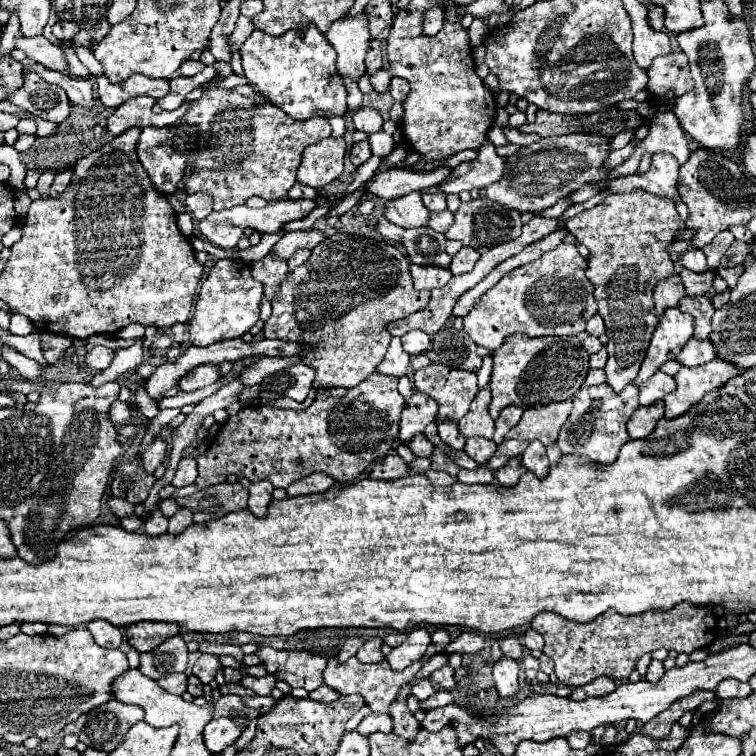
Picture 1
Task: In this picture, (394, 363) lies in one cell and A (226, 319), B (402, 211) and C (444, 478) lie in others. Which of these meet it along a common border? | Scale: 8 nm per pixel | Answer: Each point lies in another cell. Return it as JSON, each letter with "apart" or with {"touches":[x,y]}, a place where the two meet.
{"A":"apart","B":"apart","C":"apart"}

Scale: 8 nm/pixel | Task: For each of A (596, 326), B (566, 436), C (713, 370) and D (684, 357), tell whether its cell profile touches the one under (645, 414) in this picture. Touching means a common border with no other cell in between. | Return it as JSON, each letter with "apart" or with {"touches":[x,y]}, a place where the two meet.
{"A":"apart","B":{"touches":[627,422]},"C":{"touches":[663,408]},"D":"apart"}

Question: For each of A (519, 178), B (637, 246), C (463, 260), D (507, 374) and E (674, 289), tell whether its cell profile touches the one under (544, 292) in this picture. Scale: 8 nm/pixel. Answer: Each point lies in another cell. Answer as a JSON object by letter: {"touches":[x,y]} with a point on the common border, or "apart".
{"A":"apart","B":{"touches":[593,286]},"C":"apart","D":{"touches":[531,336]},"E":"apart"}

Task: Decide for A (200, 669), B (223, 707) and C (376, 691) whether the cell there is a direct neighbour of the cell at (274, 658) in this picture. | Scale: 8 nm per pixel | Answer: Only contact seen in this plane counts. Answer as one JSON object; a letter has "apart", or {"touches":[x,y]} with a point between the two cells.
{"A":"apart","B":"apart","C":{"touches":[324,671]}}

